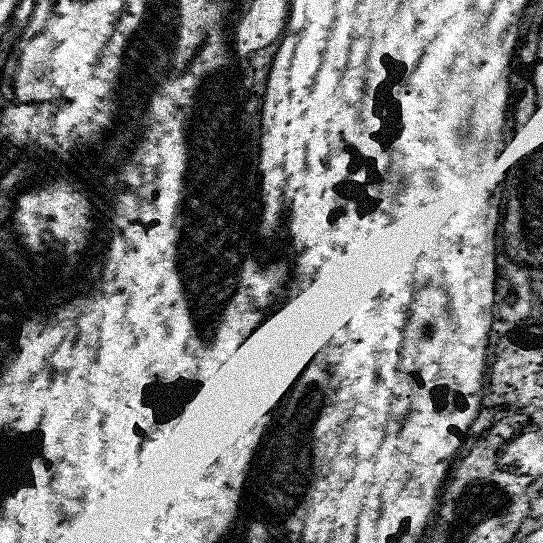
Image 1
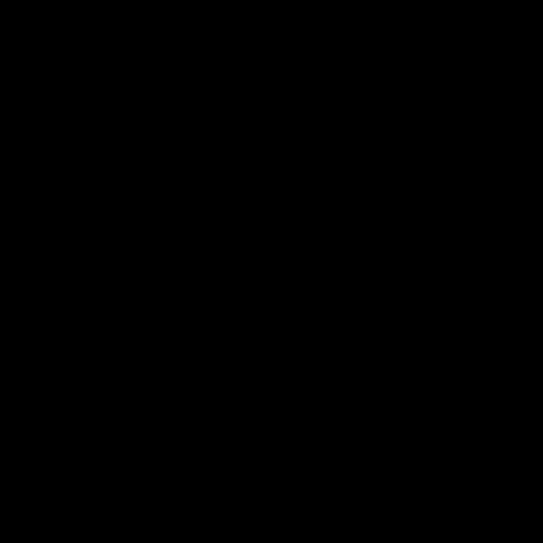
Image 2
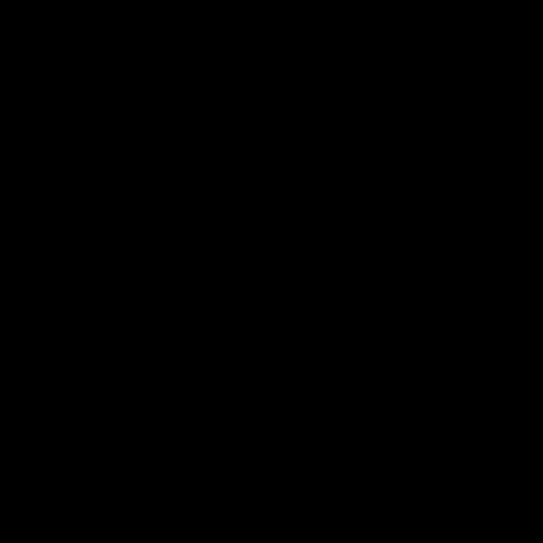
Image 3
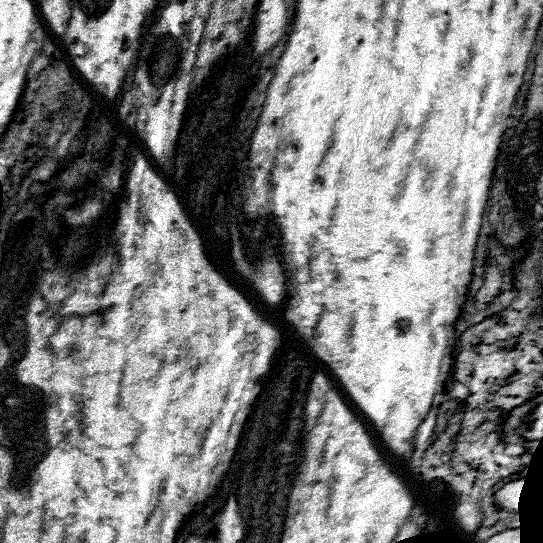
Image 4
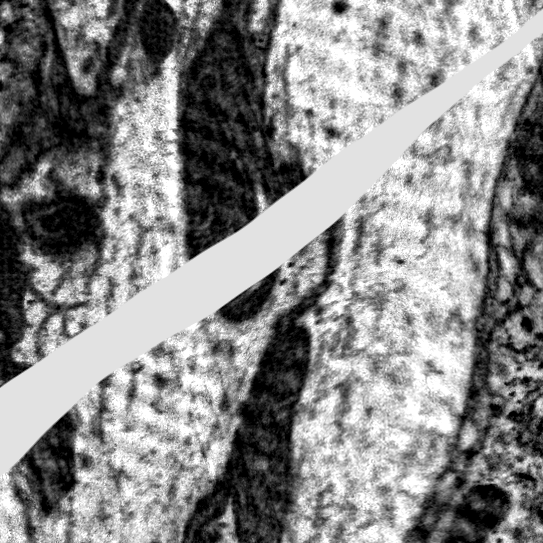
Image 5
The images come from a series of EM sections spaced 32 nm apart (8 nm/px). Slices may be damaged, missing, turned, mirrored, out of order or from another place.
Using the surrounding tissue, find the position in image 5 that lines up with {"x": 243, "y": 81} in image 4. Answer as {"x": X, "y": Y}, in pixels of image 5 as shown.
{"x": 240, "y": 62}

